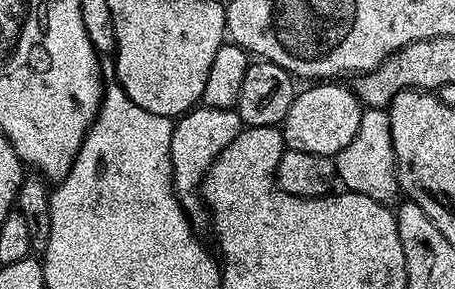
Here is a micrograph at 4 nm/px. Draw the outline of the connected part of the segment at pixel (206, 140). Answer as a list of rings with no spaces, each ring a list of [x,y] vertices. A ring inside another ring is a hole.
[[[205,104],[199,105],[197,108],[186,111],[174,122],[174,131],[172,132],[172,148],[170,149],[170,163],[172,164],[172,172],[174,173],[174,193],[178,195],[178,203],[186,212],[186,217],[190,219],[195,227],[201,228],[207,225],[208,211],[203,195],[200,191],[203,189],[203,182],[206,179],[206,173],[210,171],[210,165],[214,163],[220,156],[220,152],[224,152],[224,148],[228,148],[228,144],[232,144],[232,140],[236,140],[236,136],[240,136],[240,132],[244,129],[242,117],[238,115],[237,109],[221,110],[220,108],[212,108]]]

